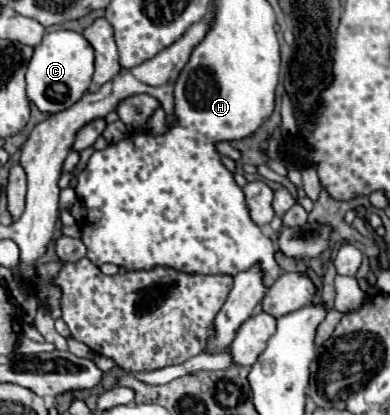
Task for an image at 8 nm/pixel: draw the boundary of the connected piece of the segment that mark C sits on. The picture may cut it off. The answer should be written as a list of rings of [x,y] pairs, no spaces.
[[[72,30],[48,32],[40,46],[34,48],[34,56],[26,72],[26,96],[44,114],[56,114],[70,108],[88,90],[90,78],[94,74],[94,50],[82,38],[82,34]]]

